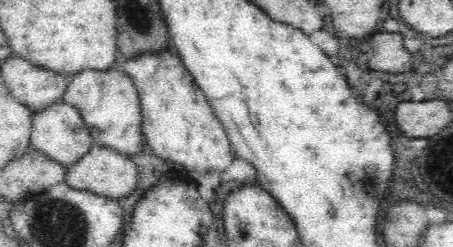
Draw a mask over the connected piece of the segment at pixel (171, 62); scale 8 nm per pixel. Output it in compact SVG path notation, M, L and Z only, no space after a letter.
M169 47L145 51L126 59L126 74L133 80L141 106L141 133L153 155L174 163L177 172L218 171L220 174L233 163L234 152L225 128L217 119L204 91L193 80L178 54Z

